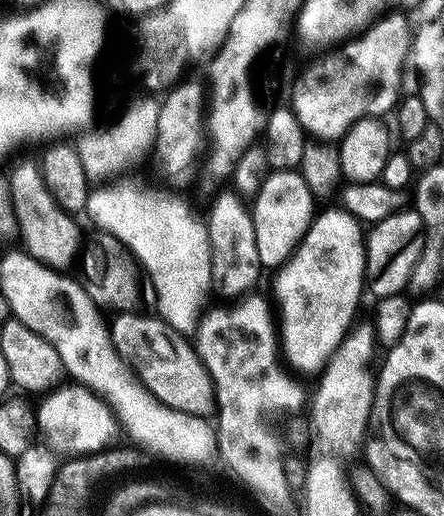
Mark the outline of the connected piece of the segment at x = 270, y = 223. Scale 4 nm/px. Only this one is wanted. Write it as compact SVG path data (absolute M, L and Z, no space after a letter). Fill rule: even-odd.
M274 169L266 174L264 182L257 189L251 202L255 224L255 245L259 247L262 267L280 268L296 252L297 245L305 239L305 233L309 231L309 226L315 217L313 201L315 201L313 189L305 183L305 177L296 169Z

